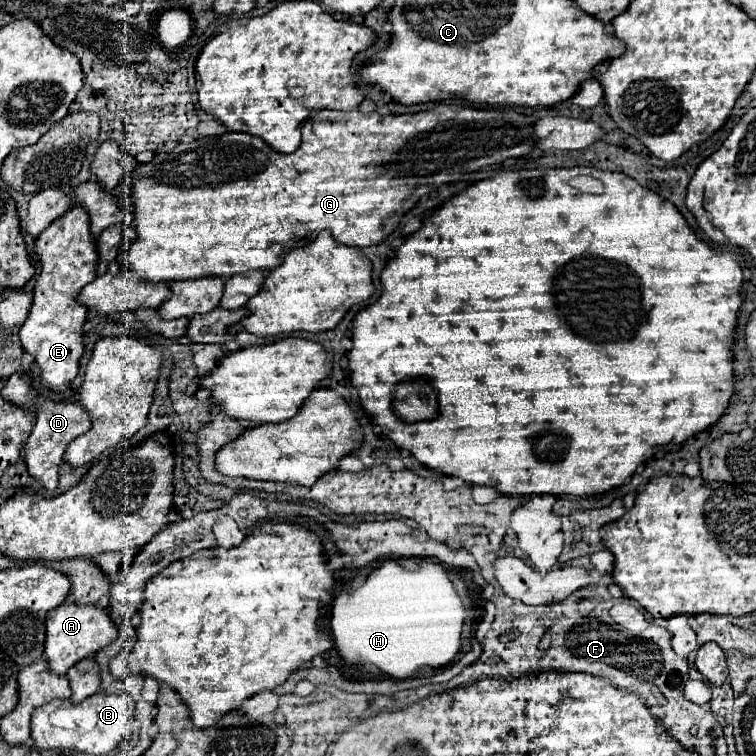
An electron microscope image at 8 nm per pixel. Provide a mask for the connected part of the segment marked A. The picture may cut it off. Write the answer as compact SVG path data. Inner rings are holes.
M64 603L58 609L48 611L46 615L46 641L44 641L42 657L52 673L64 675L80 659L92 657L94 653L110 645L116 639L116 635L118 635L116 625L112 623L112 619L104 609L98 609L94 605Z

